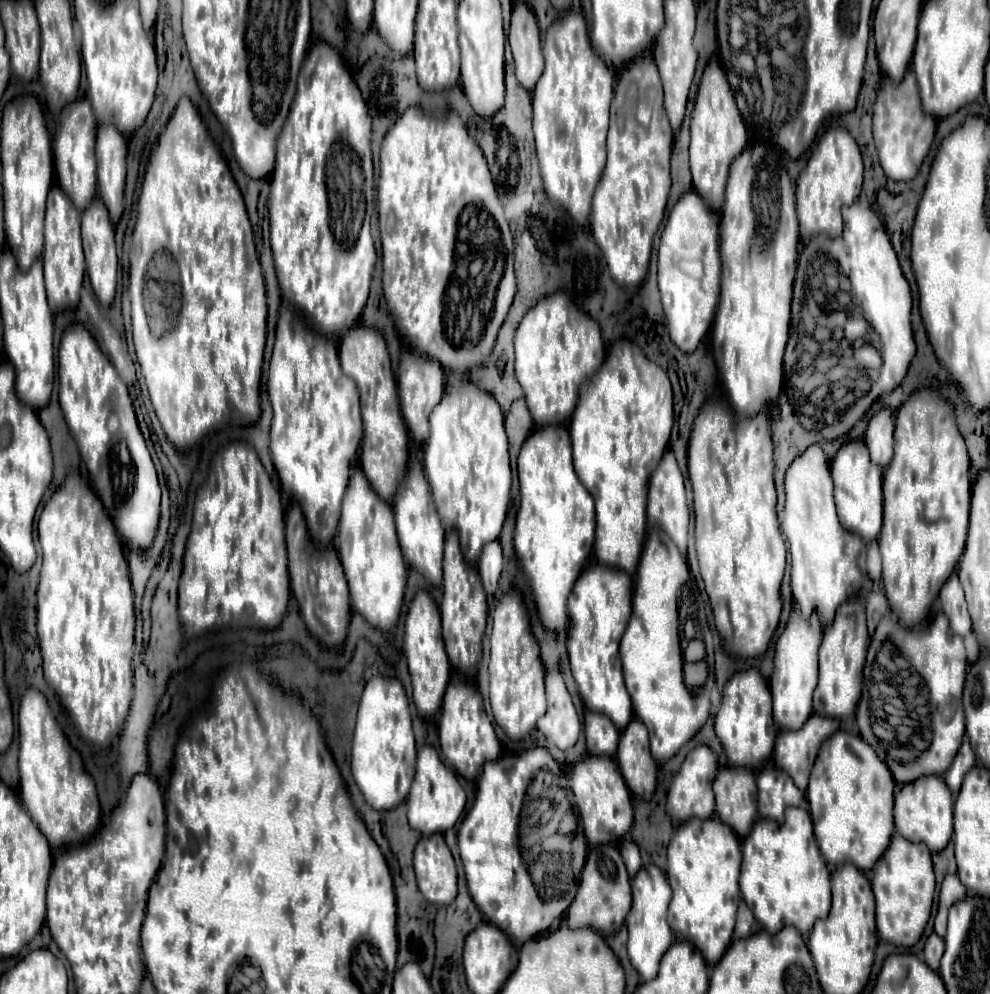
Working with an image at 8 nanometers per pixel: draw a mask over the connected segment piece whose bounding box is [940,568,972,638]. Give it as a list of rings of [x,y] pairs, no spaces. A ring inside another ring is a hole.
[[[958,568],[952,572],[952,576],[946,580],[944,588],[940,590],[940,604],[944,614],[950,620],[950,628],[958,636],[970,636],[972,634],[972,618],[968,612],[968,604],[964,598],[964,590],[958,580]]]

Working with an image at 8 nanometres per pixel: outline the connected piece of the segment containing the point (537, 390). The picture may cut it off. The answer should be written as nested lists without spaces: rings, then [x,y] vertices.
[[[566,294],[538,300],[522,318],[514,336],[516,380],[520,382],[526,404],[538,426],[568,424],[576,408],[580,384],[590,378],[604,362],[604,342],[598,322],[578,310]]]

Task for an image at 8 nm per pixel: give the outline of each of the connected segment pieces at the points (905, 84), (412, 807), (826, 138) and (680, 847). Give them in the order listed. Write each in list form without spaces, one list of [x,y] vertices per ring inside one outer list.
[[[908,70],[900,84],[884,78],[878,98],[874,104],[874,144],[878,150],[880,164],[888,178],[892,180],[912,180],[930,150],[936,132],[934,116],[928,116],[920,104],[920,92],[914,74]]]
[[[424,744],[418,750],[418,762],[416,762],[416,778],[412,782],[410,794],[408,794],[408,822],[414,830],[422,832],[424,836],[430,836],[434,832],[446,832],[456,824],[466,804],[466,794],[456,778],[456,774],[442,764],[438,752],[434,746]]]
[[[846,128],[824,132],[818,142],[820,144],[816,144],[806,168],[800,172],[800,178],[796,182],[796,212],[800,220],[802,240],[808,240],[820,232],[838,238],[842,234],[840,208],[858,200],[864,180],[864,162],[858,142]]]
[[[716,818],[688,820],[688,824],[680,824],[668,844],[666,876],[672,886],[668,924],[678,938],[696,944],[710,964],[720,960],[732,942],[736,908],[740,902],[740,848],[736,832],[732,832],[728,824],[720,824]]]

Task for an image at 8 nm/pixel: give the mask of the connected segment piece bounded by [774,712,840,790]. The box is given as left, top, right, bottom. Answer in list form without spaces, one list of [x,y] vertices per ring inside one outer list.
[[[814,712],[800,732],[780,732],[774,748],[776,766],[786,770],[798,788],[806,790],[808,776],[822,740],[826,740],[838,728],[840,720],[832,720]]]

